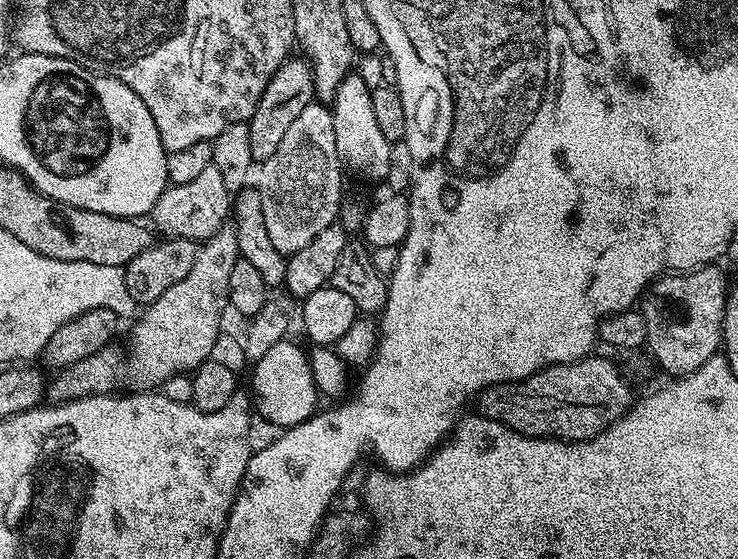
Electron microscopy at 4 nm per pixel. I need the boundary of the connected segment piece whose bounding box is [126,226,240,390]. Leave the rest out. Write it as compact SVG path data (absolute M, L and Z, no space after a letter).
M235 227L220 228L211 238L199 245L190 274L186 274L186 278L182 278L182 282L178 282L178 286L170 286L170 290L166 290L166 294L162 294L154 303L147 305L135 317L136 325L132 328L132 349L129 347L126 352L126 380L127 383L132 383L133 389L159 389L170 378L191 374L210 359L214 350L214 342L222 333L220 323L224 320L224 311L227 313L230 308L228 303L230 273L233 270L234 262L239 260L240 251Z

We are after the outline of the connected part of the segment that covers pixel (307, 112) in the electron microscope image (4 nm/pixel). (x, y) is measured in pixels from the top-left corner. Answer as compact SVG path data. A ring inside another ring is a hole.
M313 102L305 106L283 135L278 150L270 159L258 168L258 187L262 194L262 214L266 218L266 231L270 234L270 242L283 256L293 256L302 246L307 244L326 226L337 223L342 199L340 191L344 188L344 180L340 177L342 165L338 158L338 146L334 142L334 118L331 107L324 102Z

